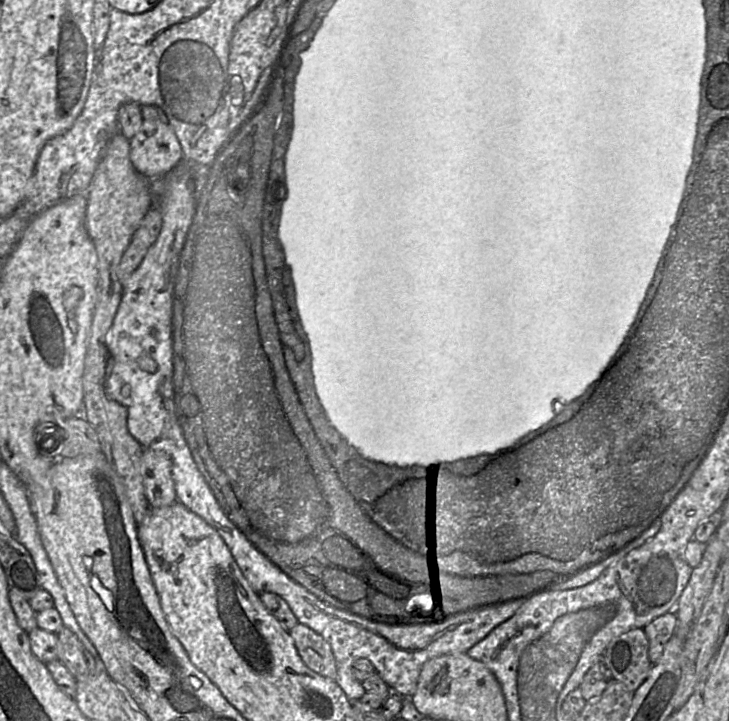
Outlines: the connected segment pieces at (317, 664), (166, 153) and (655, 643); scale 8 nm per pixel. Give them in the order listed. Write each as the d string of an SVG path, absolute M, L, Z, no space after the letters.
M299 623L290 629L289 633L305 665L312 671L335 681L338 674L335 656L324 638Z
M163 120L144 121L130 140L130 160L145 178L157 178L183 160L181 145L173 129Z
M672 611L657 617L643 628L649 641L649 658L653 664L662 656L665 645L674 635L676 624L677 615Z

